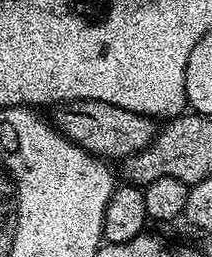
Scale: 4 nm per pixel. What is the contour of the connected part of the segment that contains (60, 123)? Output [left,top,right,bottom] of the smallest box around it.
[53,101,159,162]

